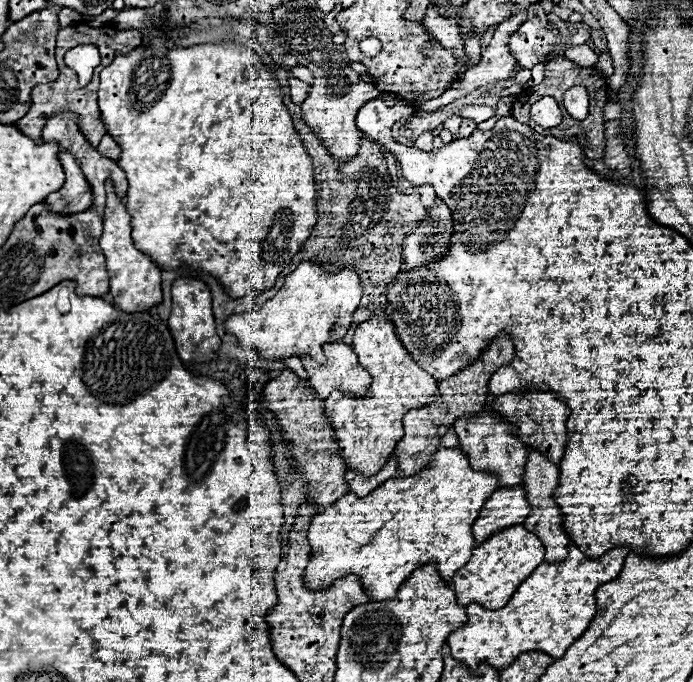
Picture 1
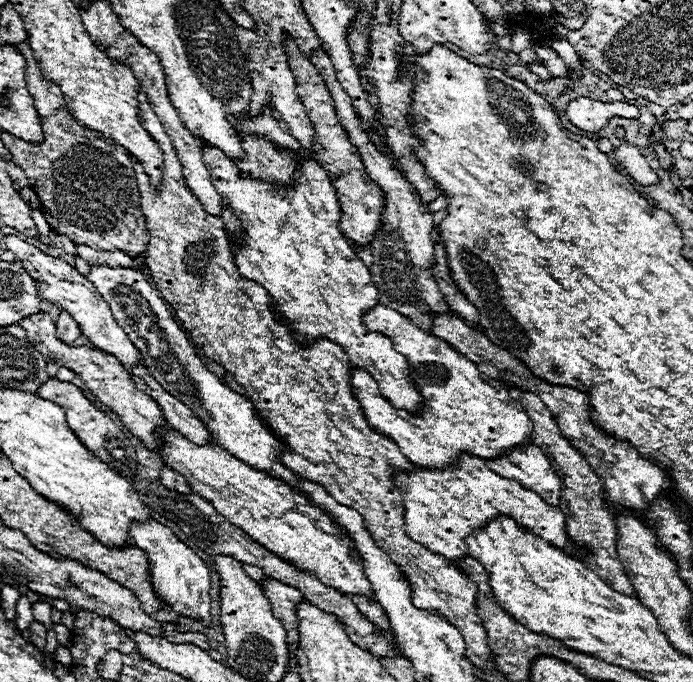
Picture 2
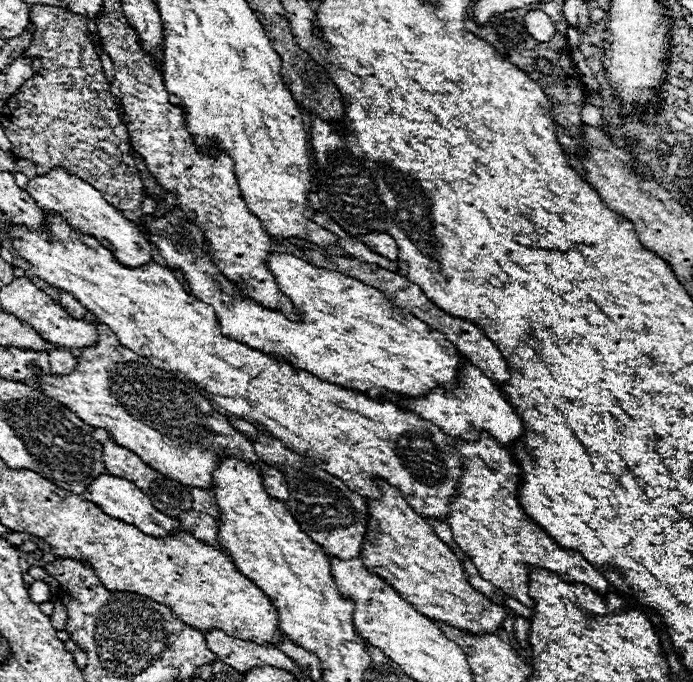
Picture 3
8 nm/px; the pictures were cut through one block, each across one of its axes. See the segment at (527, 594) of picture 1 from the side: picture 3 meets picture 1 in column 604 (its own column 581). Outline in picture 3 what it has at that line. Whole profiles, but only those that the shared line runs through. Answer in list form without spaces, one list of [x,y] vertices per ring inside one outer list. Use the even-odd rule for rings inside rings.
[[[482,432],[474,442],[456,438],[454,446],[462,458],[462,476],[458,482],[458,494],[448,504],[446,522],[456,544],[468,556],[472,556],[480,576],[528,608],[532,608],[534,602],[530,602],[528,596],[529,569],[525,569],[525,566],[546,568],[558,574],[558,578],[564,582],[588,584],[600,594],[610,590],[606,578],[580,552],[558,546],[530,516],[524,514],[518,502],[520,470],[512,456],[492,436]]]

